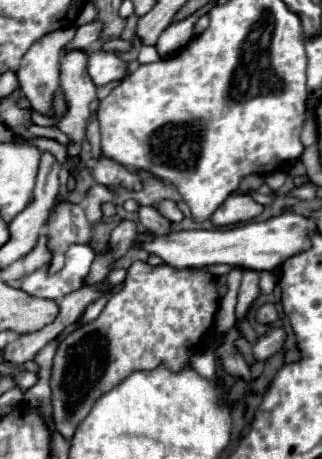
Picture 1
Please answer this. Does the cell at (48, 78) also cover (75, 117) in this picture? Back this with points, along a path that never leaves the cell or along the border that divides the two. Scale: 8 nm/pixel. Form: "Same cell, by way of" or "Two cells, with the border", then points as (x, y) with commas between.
Two cells, with the border (60, 88), (59, 68), (61, 63), (61, 56), (63, 56), (63, 54), (66, 52), (66, 49), (68, 49)

